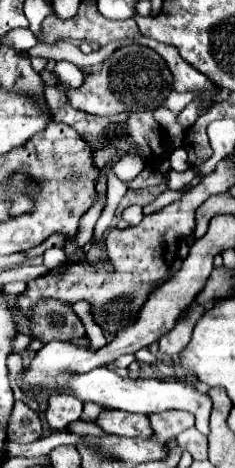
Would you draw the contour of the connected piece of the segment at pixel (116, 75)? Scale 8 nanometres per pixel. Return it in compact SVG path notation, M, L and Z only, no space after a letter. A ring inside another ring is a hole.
M126 45L118 47L104 63L100 71L84 71L84 83L76 89L68 87L54 73L54 85L66 93L66 101L72 109L110 117L116 113L144 113L156 111L164 99L170 95L174 77L166 65L166 61L152 49L142 45Z

